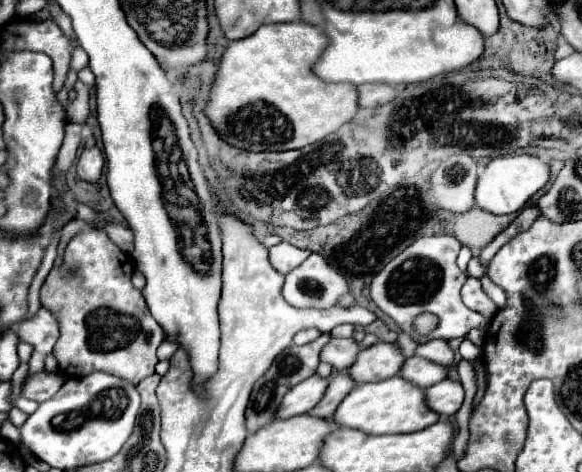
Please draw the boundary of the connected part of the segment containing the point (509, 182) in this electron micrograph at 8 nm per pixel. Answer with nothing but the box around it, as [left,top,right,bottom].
[475,155,549,215]

